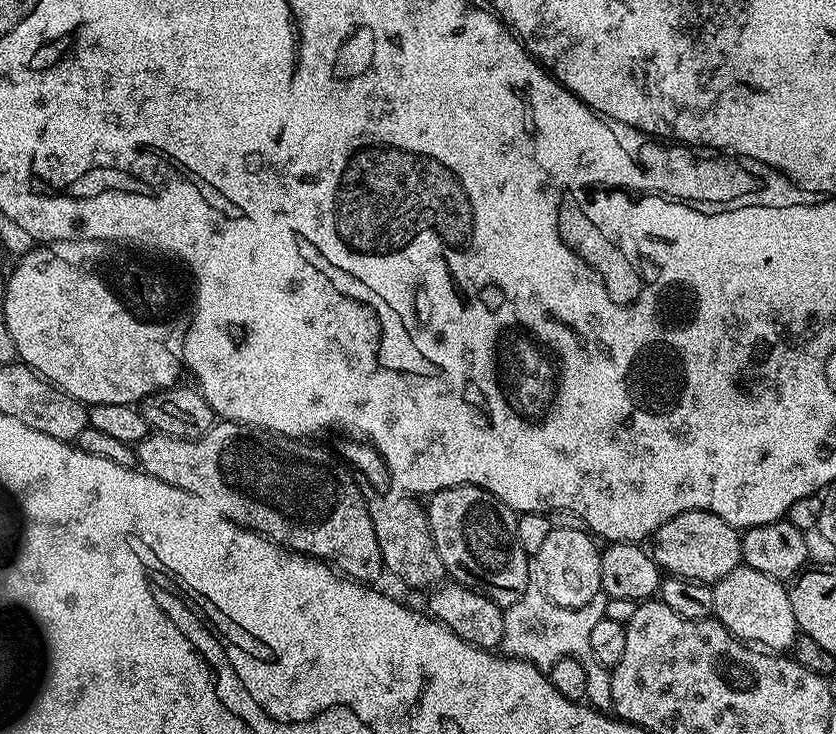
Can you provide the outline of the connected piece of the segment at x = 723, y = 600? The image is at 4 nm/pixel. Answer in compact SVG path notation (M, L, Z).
M741 566L730 570L726 578L713 584L712 593L715 619L740 640L776 654L783 653L795 645L798 629L794 610L790 610L788 588L781 581L770 578L770 574L762 574L762 570Z

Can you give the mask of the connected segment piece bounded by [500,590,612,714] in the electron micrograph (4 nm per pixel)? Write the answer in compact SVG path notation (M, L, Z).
M541 590L525 592L522 598L518 598L518 602L509 604L504 608L504 633L500 643L503 655L517 660L529 660L531 664L535 664L541 670L551 668L554 662L558 662L562 658L573 656L578 662L582 662L582 666L586 670L587 703L605 714L611 713L612 673L609 669L600 665L598 658L594 658L594 654L590 650L590 634L594 631L594 626L597 622L605 619L604 611L609 599L610 597L601 590L595 594L594 598L591 598L590 602L586 602L581 608L563 608L548 600L546 594Z

